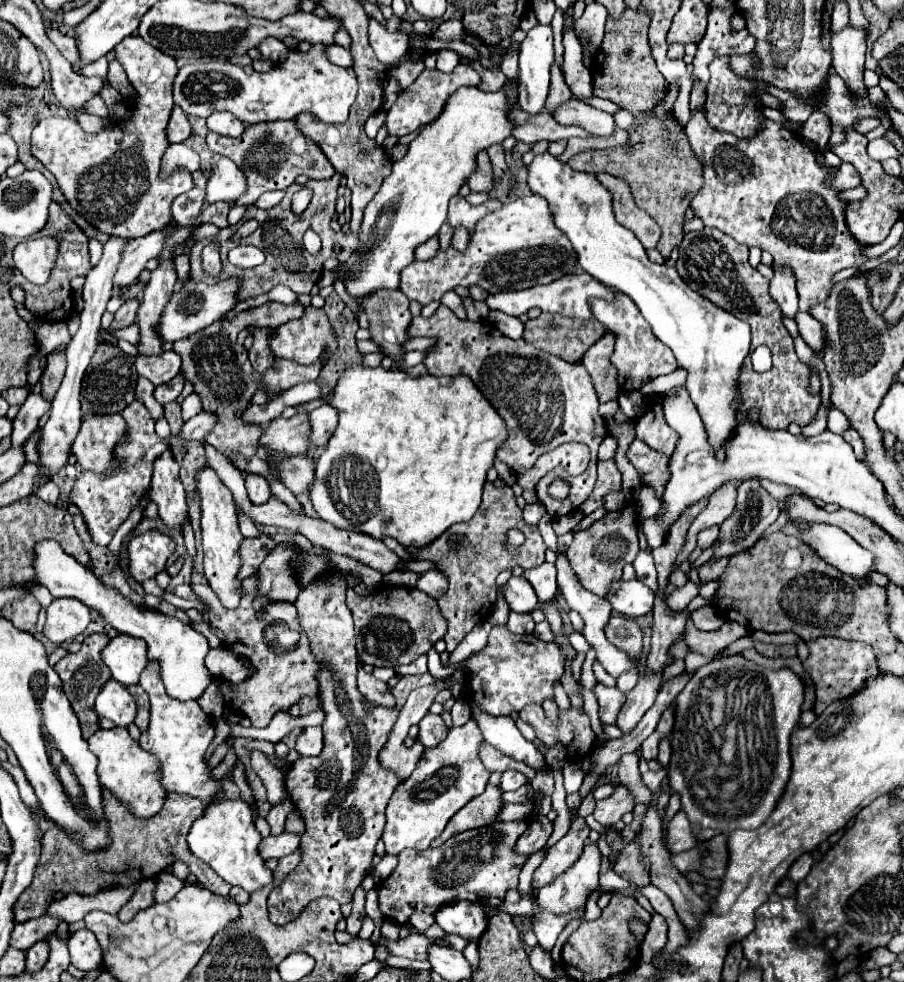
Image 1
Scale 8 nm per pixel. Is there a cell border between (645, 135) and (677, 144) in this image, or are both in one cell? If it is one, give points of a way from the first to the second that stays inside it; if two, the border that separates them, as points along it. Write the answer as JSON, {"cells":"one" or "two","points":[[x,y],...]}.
{"cells":"one","points":[[662,136]]}

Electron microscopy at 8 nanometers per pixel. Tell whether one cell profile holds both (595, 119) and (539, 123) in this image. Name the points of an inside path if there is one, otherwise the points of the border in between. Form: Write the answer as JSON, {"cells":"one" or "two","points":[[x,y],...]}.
{"cells":"two","points":[[553,114],[553,117],[560,124],[579,126],[580,128],[583,128],[586,132],[589,132],[591,136]]}

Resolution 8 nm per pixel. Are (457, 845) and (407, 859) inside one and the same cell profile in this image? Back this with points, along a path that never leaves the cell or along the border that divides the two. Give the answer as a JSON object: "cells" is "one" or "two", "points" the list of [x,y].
{"cells":"one","points":[[455,861],[420,874]]}

